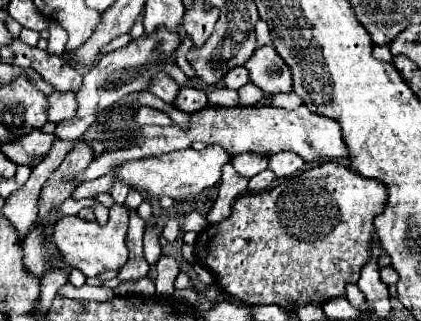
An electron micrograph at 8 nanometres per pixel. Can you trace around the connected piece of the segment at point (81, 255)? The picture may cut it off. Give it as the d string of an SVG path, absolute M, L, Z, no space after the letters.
M115 204L109 210L109 221L105 225L97 221L87 221L81 217L61 217L51 233L51 239L65 263L81 269L87 277L95 277L107 269L117 271L129 259L127 232L129 229L129 211L123 205Z

